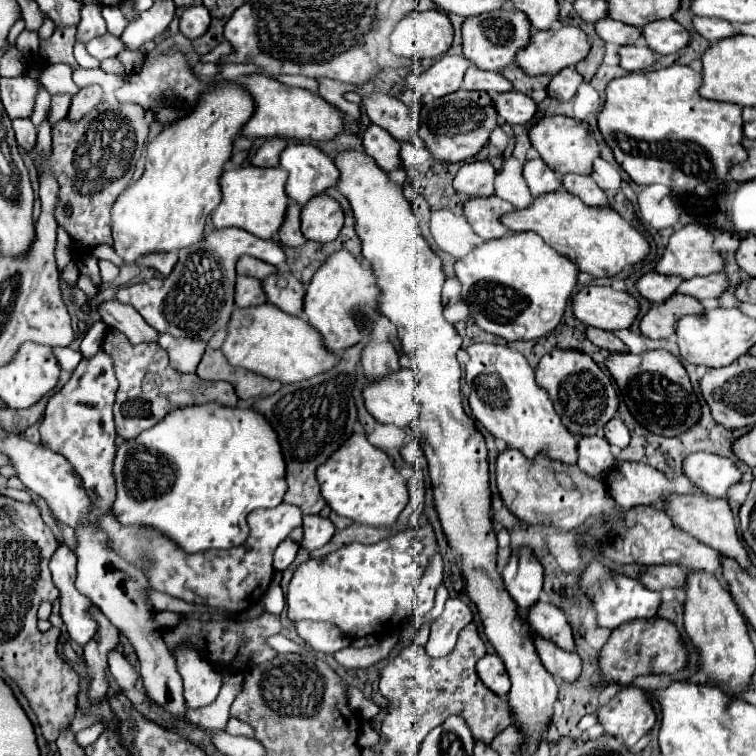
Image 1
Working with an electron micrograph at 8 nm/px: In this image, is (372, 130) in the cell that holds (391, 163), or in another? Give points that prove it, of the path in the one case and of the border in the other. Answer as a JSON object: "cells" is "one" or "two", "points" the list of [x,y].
{"cells":"one","points":[[382,136]]}

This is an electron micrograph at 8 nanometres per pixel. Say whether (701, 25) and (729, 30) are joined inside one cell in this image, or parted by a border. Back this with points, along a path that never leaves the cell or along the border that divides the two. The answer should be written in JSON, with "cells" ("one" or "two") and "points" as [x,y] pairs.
{"cells":"one","points":[[702,25]]}

